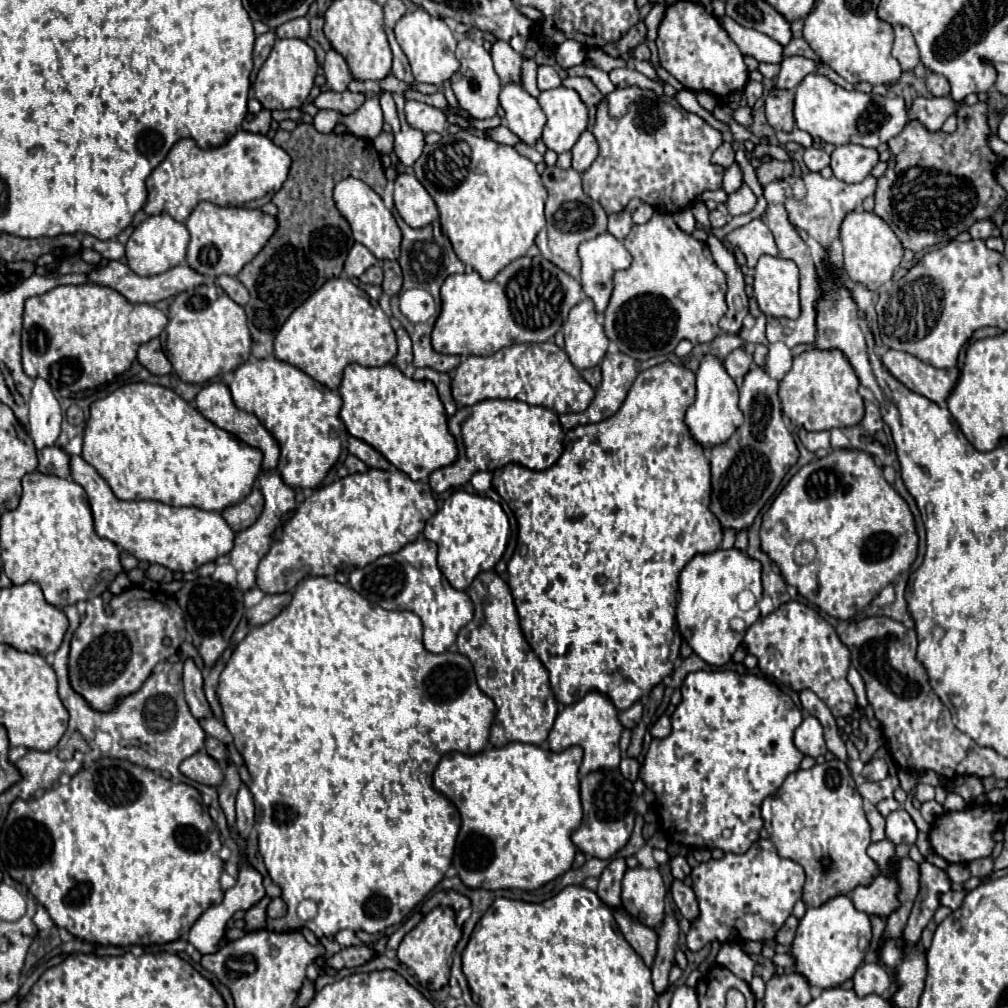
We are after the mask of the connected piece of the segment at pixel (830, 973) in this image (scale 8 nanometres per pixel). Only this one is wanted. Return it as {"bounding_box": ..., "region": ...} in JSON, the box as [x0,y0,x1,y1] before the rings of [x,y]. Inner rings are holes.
{"bounding_box":[792,895,870,989],"region":[[[838,895],[818,907],[808,907],[806,915],[800,919],[800,927],[792,943],[796,971],[802,973],[810,985],[818,985],[822,989],[840,985],[852,979],[852,973],[858,969],[858,965],[864,963],[870,939],[870,917],[866,913],[856,911],[848,895]]]}

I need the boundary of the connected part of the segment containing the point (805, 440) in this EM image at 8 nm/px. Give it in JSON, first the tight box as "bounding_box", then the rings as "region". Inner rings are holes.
{"bounding_box":[798,429,830,453],"region":[[[800,429],[798,437],[800,437],[802,445],[812,453],[818,451],[818,449],[830,449],[830,433],[828,431],[806,431],[806,429]]]}

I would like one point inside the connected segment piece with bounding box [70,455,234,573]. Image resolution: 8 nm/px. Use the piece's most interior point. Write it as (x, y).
(181, 538)

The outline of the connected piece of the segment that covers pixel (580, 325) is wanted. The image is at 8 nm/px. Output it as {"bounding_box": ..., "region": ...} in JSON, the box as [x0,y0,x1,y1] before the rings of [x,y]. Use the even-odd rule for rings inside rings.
{"bounding_box":[562,297,608,369],"region":[[[584,297],[568,315],[562,325],[566,339],[566,353],[576,369],[596,367],[608,349],[608,337],[604,335],[602,323],[596,319],[598,313],[590,297]]]}

